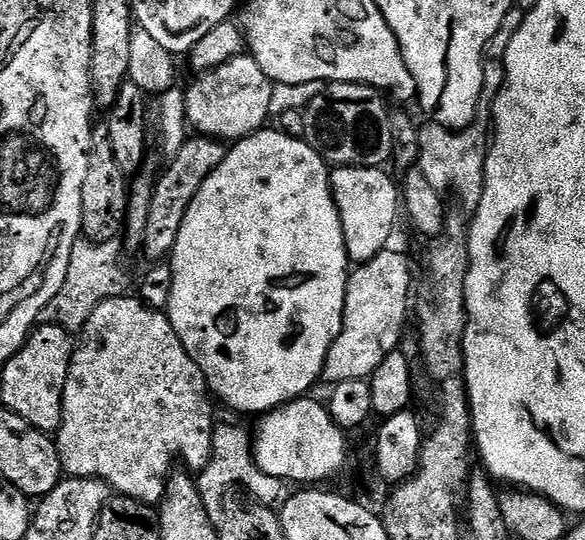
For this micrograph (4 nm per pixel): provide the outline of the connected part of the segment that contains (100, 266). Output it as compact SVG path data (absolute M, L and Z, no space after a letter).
M110 240L106 243L85 243L78 242L72 249L72 261L68 265L68 277L64 281L64 285L60 289L60 293L56 293L56 297L52 297L52 301L42 311L41 322L46 325L57 325L66 328L71 333L81 332L86 326L88 317L99 307L106 299L119 298L123 296L130 283L128 279L128 271L124 261L124 247L119 240Z

